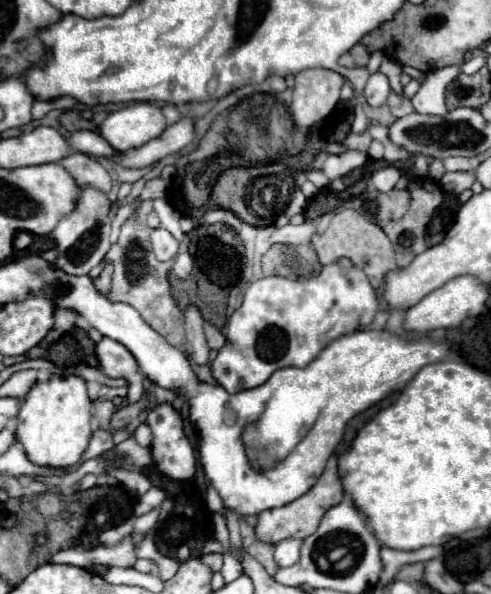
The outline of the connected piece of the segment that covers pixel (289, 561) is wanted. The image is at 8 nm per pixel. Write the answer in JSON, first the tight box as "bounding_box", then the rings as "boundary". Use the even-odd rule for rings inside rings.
{"bounding_box":[274,539,302,569],"boundary":[[[286,539],[286,541],[280,541],[276,545],[276,551],[274,551],[274,559],[276,559],[276,565],[282,569],[282,567],[290,567],[298,561],[300,557],[300,545],[302,541],[300,539]]]}

